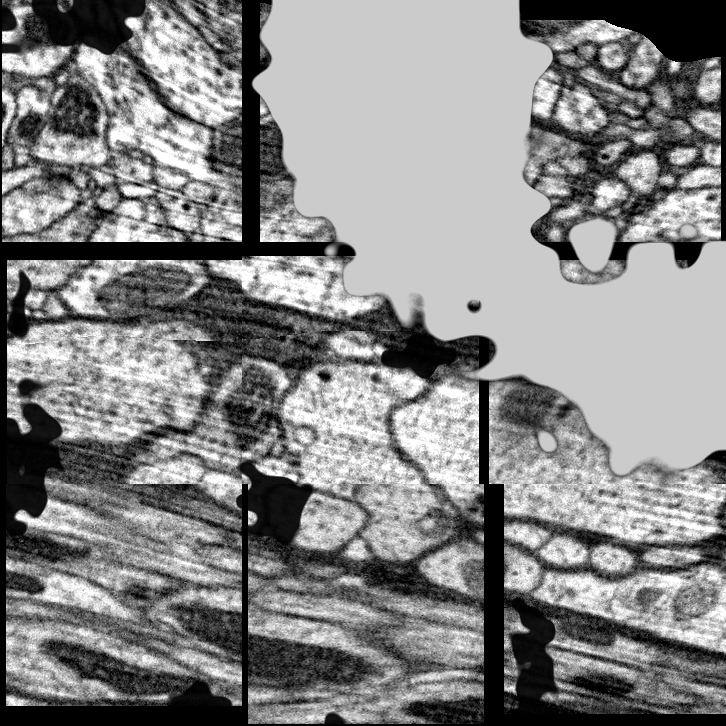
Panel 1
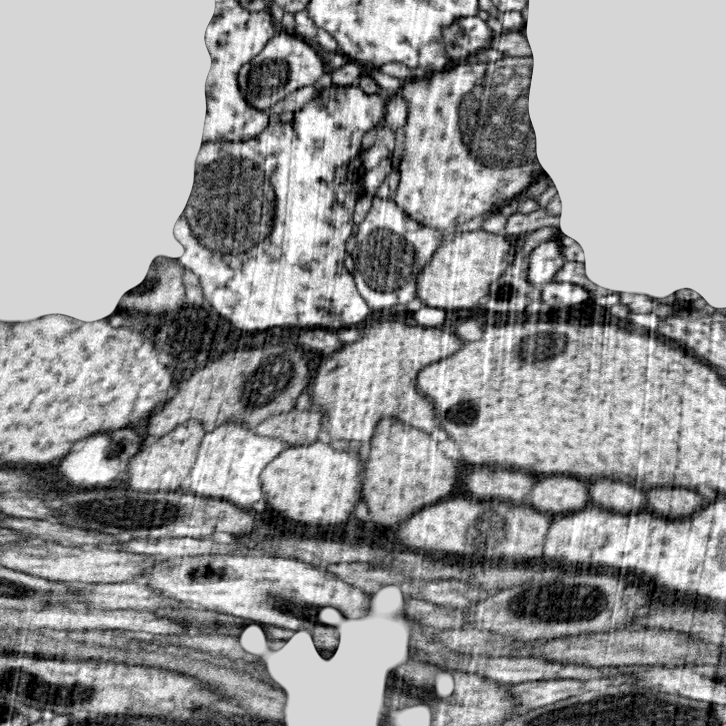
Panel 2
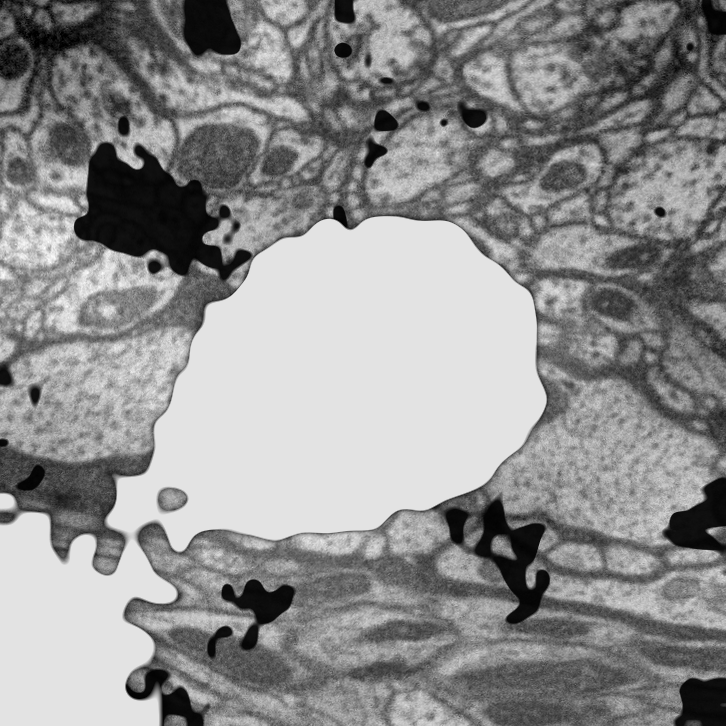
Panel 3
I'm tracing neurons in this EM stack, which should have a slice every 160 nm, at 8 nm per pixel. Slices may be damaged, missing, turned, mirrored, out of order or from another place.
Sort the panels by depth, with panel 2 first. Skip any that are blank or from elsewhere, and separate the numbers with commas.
2, 1, 3

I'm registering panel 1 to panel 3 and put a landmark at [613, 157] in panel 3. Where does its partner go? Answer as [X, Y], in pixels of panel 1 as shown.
[637, 195]

